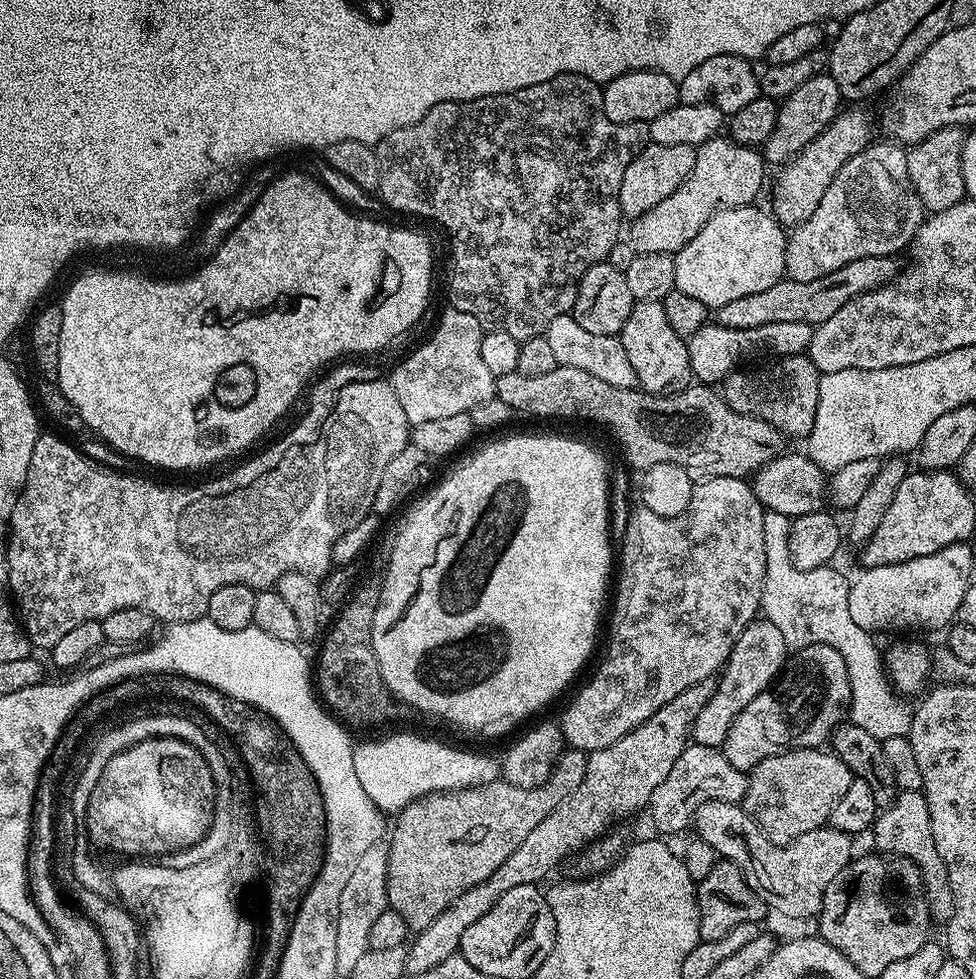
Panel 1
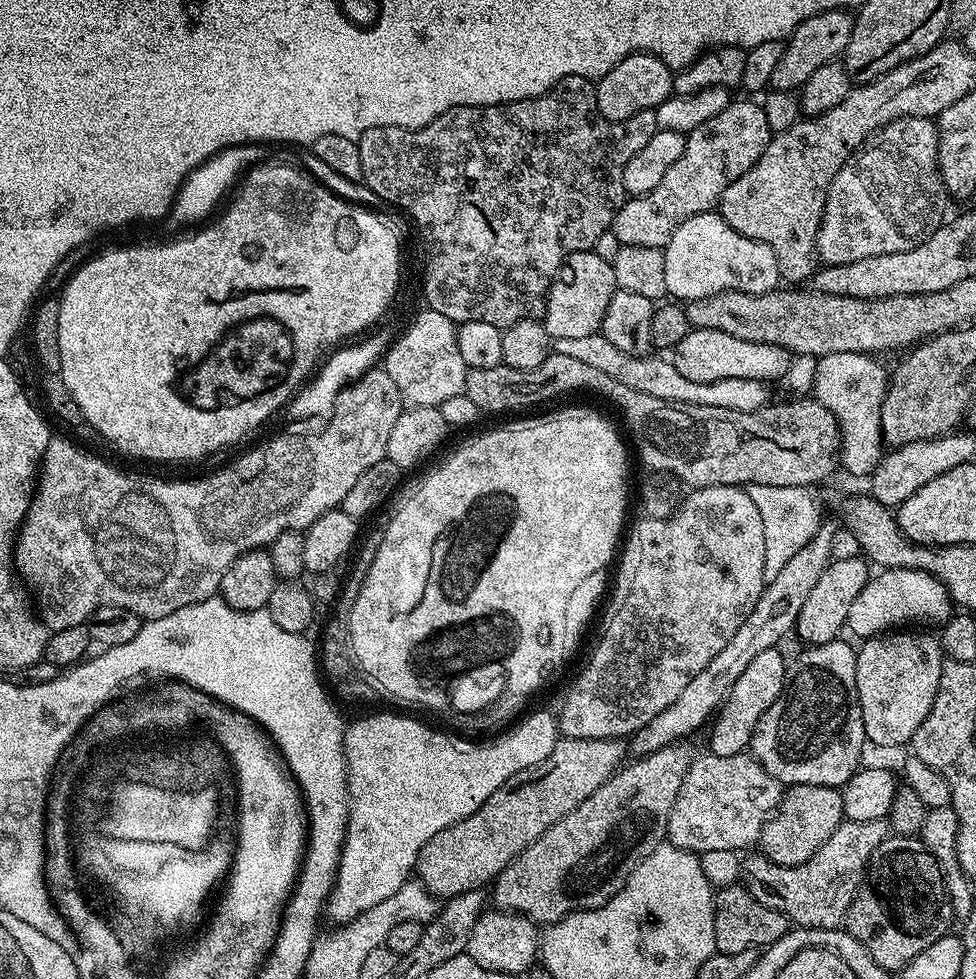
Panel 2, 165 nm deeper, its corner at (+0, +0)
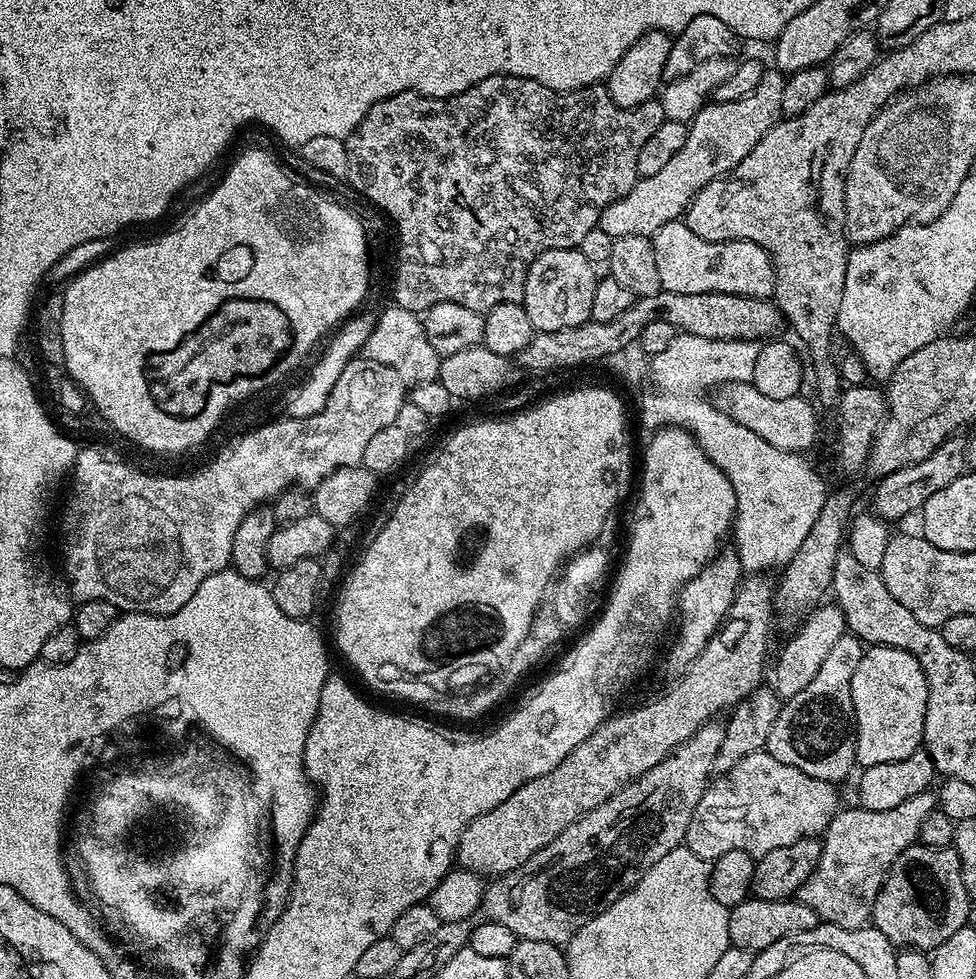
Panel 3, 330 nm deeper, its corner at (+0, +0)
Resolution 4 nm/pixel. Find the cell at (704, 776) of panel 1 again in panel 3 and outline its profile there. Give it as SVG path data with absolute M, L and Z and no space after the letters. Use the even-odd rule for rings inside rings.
M766 750L755 752L742 758L742 762L738 762L729 772L719 773L709 783L690 818L684 844L698 854L698 858L711 862L722 854L730 854L730 850L742 850L747 856L759 858L770 854L770 850L785 848L805 838L819 837L841 807L836 788L833 781L810 778L810 774L802 774L802 770L778 762L778 758Z

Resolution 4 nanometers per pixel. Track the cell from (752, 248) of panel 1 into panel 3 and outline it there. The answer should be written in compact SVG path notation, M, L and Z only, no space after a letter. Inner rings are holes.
M683 219L666 222L662 230L651 237L654 246L654 263L658 265L660 287L666 292L678 294L736 294L763 300L774 292L772 263L754 242L731 238L698 238Z

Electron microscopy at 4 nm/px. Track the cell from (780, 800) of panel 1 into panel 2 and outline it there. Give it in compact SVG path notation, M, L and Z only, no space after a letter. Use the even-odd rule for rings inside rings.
M793 784L783 793L780 807L769 816L758 841L763 855L778 866L797 868L802 862L814 858L814 854L834 834L844 820L844 807L840 789L830 786Z

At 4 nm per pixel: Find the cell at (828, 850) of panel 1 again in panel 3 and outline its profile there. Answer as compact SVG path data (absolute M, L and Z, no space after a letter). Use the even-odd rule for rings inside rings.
M927 791L914 794L914 798L902 802L902 806L894 806L894 810L866 810L859 806L846 808L837 811L835 818L824 829L818 866L800 887L798 899L810 906L810 910L814 910L814 914L818 914L825 924L843 928L863 928L869 923L872 904L888 877L890 866L897 856L902 854L902 850L919 841L922 822L932 812L937 811L938 800L931 791Z

